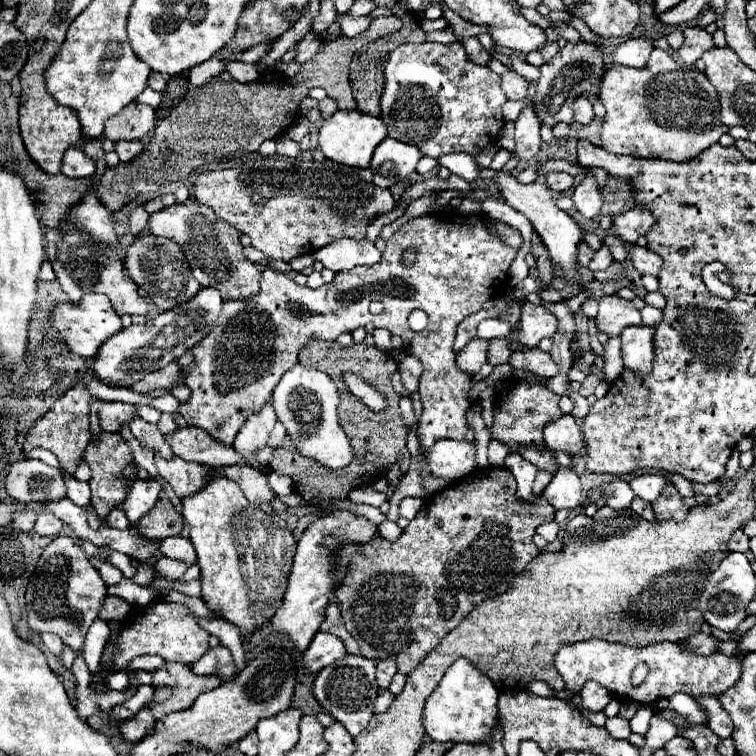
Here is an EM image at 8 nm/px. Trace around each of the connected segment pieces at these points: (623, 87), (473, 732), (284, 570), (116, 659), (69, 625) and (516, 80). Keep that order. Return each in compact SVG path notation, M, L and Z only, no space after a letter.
M654 49L644 69L626 65L608 67L600 83L600 99L606 107L602 147L616 155L640 159L688 161L722 137L720 103L716 89L698 69L680 69L662 49Z
M458 659L444 673L434 693L426 699L422 711L422 725L432 741L454 741L454 743L480 743L488 739L488 733L498 719L498 689L482 675L468 659Z
M212 471L208 483L196 495L188 495L182 499L182 517L190 527L190 541L196 549L198 565L202 571L202 601L208 605L210 611L220 611L224 619L238 625L248 641L250 633L262 623L266 623L282 603L288 585L288 575L292 569L292 557L296 551L296 541L292 537L292 531L288 529L288 523L278 511L272 509L270 503L260 503L260 507L248 503L240 487L236 487L236 483L232 483L220 471Z
M154 599L150 605L138 607L138 613L134 613L122 625L120 635L114 641L106 643L104 657L92 675L106 681L110 675L124 671L134 657L146 653L160 655L164 661L178 661L190 665L204 655L204 651L208 649L208 639L210 633L198 625L192 609L188 609L184 603L168 603L164 599Z
M72 535L56 537L40 555L36 571L26 589L26 611L30 629L56 633L68 647L82 653L84 637L98 617L98 607L106 597L106 585L98 569L90 563L78 539Z
M508 71L502 75L502 91L508 99L522 101L528 97L528 81L524 81L516 71Z

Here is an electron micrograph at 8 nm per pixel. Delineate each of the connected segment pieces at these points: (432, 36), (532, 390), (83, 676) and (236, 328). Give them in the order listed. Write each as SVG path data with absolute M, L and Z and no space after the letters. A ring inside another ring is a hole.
M444 29L444 31L430 31L426 33L426 41L438 41L438 43L454 43L458 41L458 37L452 33L452 29Z
M526 371L526 381L508 381L506 387L496 391L496 401L494 401L494 425L490 429L492 439L504 443L510 453L520 453L520 447L540 447L540 451L544 451L546 443L544 443L544 427L556 419L560 419L560 407L558 407L560 395L556 395L554 391L550 391L544 383L542 377L534 375L532 371Z
M82 655L76 657L74 665L72 665L72 673L76 677L76 699L78 699L78 715L82 719L88 719L90 715L94 715L100 709L110 709L118 703L126 703L138 689L138 685L134 685L136 681L136 673L130 671L130 683L124 691L92 691L90 689L90 671L86 667L86 661Z
M428 213L410 219L394 233L386 241L382 259L376 265L338 271L334 281L320 289L300 287L288 275L266 269L260 293L254 299L224 301L214 331L192 349L194 363L186 367L186 385L192 389L192 397L180 405L178 413L182 413L188 425L208 431L222 443L232 443L246 417L270 399L280 377L298 361L300 347L310 337L334 341L342 333L352 333L372 323L402 337L408 355L418 357L424 365L418 391L424 403L418 425L424 455L438 439L474 441L466 425L466 411L472 405L468 399L470 377L458 371L454 363L456 327L464 317L480 311L484 301L504 291L508 267L516 259L516 253L518 249L506 245L482 213ZM406 247L414 247L418 253L412 267L400 263ZM376 299L384 303L380 315L368 311L368 303ZM414 309L426 311L430 319L428 327L420 333L408 327L408 315Z

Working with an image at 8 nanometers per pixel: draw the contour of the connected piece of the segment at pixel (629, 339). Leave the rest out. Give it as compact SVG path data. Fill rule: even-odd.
M626 327L620 335L624 369L632 371L640 379L652 373L654 361L652 333L654 333L652 327Z

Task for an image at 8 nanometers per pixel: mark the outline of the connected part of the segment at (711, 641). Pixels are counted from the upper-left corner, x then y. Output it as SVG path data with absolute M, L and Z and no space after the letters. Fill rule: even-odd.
M696 633L696 635L690 635L688 643L686 643L692 651L700 653L700 655L710 655L710 653L716 653L718 647L720 647L720 639L714 637L712 633Z

